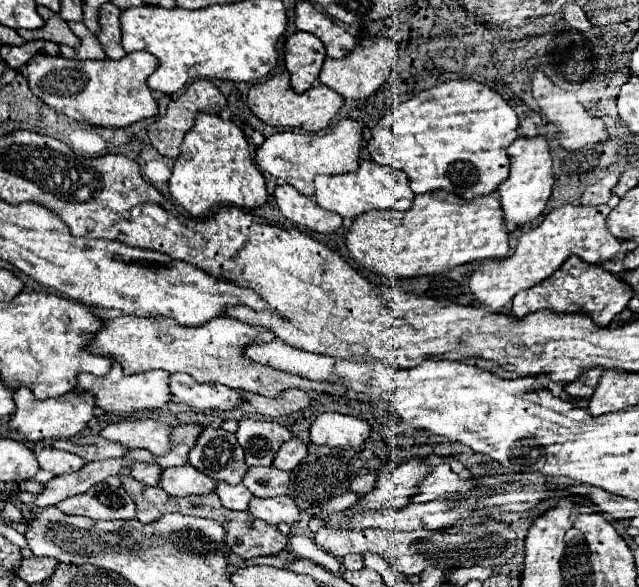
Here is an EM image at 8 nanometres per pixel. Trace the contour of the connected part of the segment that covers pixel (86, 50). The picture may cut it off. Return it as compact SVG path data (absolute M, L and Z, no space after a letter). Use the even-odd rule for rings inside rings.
M69 23L71 31L81 39L79 49L75 51L73 47L65 47L61 45L61 55L67 59L105 59L105 51L101 49L101 43L97 41L97 37L93 33L89 33L89 29L85 29L83 23Z

